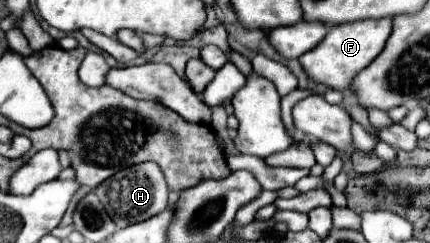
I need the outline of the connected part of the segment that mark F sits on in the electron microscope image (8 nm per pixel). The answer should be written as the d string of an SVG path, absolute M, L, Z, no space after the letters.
M385 17L385 21L357 21L353 25L337 25L337 29L327 31L325 39L317 47L301 55L299 63L311 81L343 91L349 87L349 77L353 77L353 73L359 73L381 53L389 33L391 17Z

